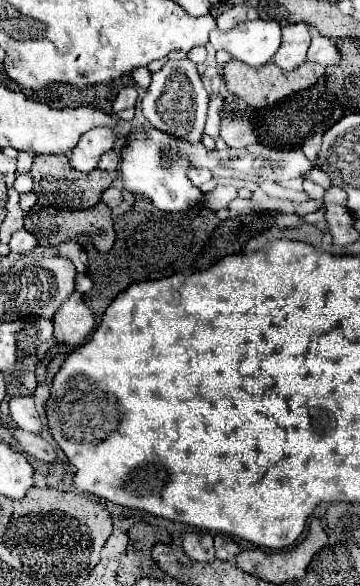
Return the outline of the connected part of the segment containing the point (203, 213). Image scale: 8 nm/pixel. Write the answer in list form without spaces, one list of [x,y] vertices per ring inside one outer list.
[[[137,199],[129,213],[115,217],[117,239],[111,251],[99,253],[97,249],[93,249],[91,243],[87,243],[85,247],[89,255],[87,273],[93,279],[93,289],[85,293],[83,299],[97,317],[97,321],[101,313],[107,309],[107,305],[131,283],[143,279],[163,279],[173,273],[187,273],[215,227],[217,227],[217,215],[215,211],[207,209],[203,203],[183,213],[163,213],[155,209],[147,199]]]

